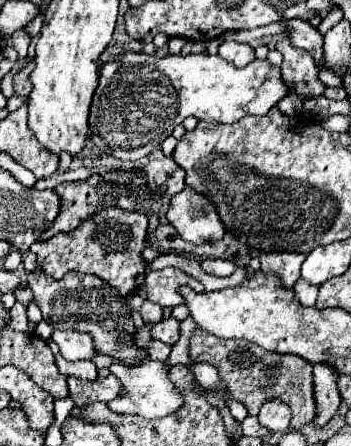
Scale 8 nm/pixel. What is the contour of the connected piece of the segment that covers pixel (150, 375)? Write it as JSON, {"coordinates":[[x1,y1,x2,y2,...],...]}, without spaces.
{"coordinates":[[143,360,135,366,129,366,129,364,123,364,123,362,113,362,109,370,111,370,113,376,119,378,119,382,125,390,123,396,117,396,111,402,107,402,109,410,123,412,123,414,139,414,139,416,145,416,145,418,161,418,161,416,175,412,175,408,179,408,183,404,183,396,169,382,169,378,167,378,169,368,163,362]]}

